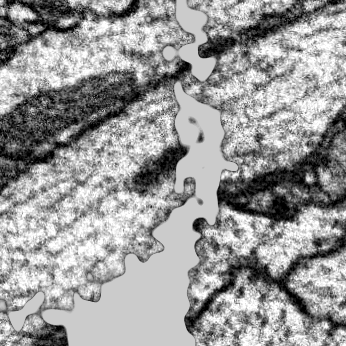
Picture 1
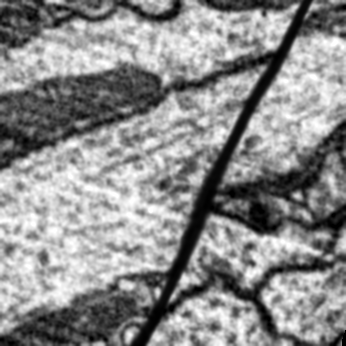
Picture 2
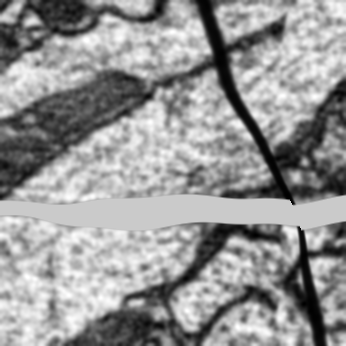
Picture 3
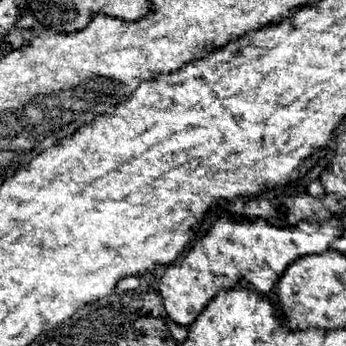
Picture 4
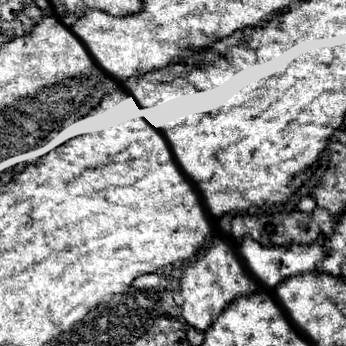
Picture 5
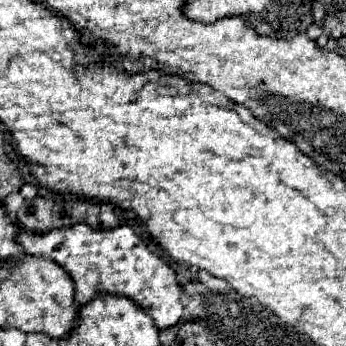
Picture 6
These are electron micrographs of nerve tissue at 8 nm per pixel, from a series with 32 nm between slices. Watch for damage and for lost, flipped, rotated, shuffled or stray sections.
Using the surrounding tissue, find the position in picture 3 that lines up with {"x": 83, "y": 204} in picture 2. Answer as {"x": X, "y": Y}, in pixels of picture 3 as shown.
{"x": 84, "y": 236}

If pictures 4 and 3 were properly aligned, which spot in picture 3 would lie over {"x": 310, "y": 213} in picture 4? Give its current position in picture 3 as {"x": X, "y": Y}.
{"x": 302, "y": 189}

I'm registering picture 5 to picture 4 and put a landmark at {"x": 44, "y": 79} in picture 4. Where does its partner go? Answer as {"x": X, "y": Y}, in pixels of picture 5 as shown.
{"x": 48, "y": 67}

